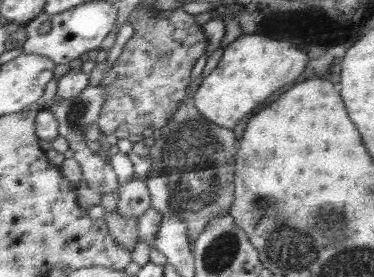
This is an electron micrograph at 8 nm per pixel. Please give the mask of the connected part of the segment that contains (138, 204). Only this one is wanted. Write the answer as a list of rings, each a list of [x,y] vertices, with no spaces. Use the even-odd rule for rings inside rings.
[[[134,178],[118,188],[116,214],[124,218],[138,218],[151,208],[151,194],[147,182]]]

